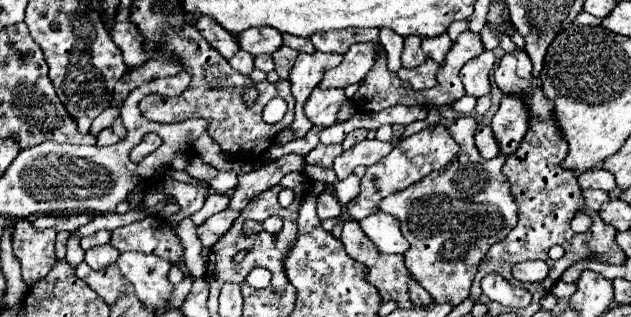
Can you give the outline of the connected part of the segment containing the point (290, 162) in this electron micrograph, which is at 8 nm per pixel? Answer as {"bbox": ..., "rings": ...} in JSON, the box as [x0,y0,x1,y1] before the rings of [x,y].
{"bbox":[229,154,305,210],"rings":[[[287,154],[287,156],[281,156],[257,170],[251,170],[247,174],[239,172],[239,184],[237,188],[233,190],[233,196],[231,196],[231,204],[229,204],[229,210],[243,210],[245,204],[249,204],[249,200],[275,186],[287,172],[293,172],[293,170],[303,170],[305,166],[305,158],[299,156],[299,154]]]}

